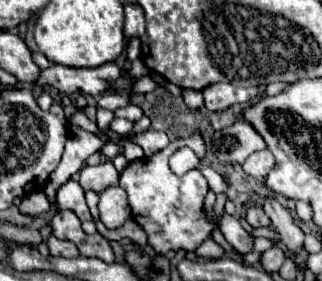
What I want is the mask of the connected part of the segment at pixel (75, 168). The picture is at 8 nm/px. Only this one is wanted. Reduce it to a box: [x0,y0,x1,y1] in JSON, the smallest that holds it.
[45,124,103,202]

